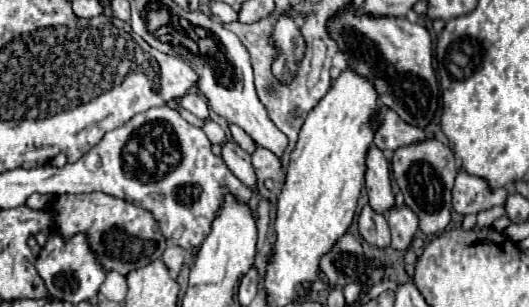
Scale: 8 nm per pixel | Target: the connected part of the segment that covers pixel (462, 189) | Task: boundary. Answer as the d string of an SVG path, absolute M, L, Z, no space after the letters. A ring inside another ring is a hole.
M459 170L453 186L453 208L457 214L479 214L493 206L505 206L507 190L491 190L483 178Z

